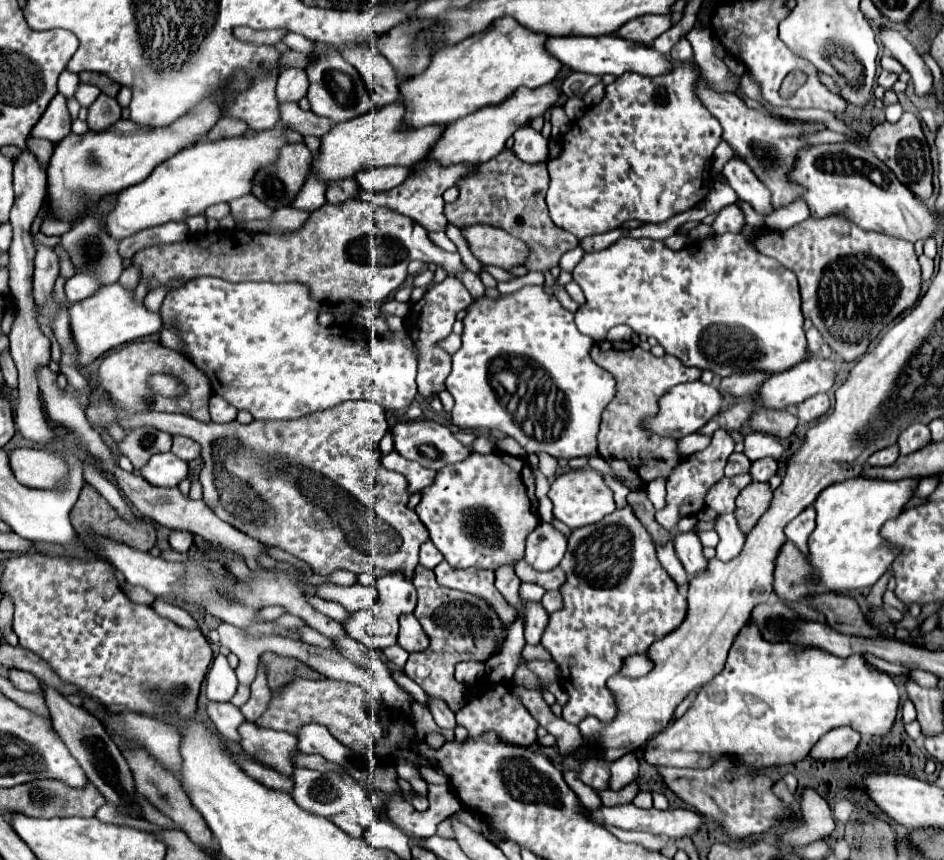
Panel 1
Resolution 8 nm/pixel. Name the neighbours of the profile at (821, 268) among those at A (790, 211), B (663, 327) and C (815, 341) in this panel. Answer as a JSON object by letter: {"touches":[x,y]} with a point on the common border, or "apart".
{"A":{"touches":[786,228]},"B":{"touches":[789,270]},"C":{"touches":[819,332]}}

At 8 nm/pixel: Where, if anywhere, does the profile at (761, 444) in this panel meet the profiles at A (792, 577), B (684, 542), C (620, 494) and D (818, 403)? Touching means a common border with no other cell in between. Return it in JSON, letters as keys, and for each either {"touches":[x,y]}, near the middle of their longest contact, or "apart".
{"A":"apart","B":"apart","C":"apart","D":"apart"}

